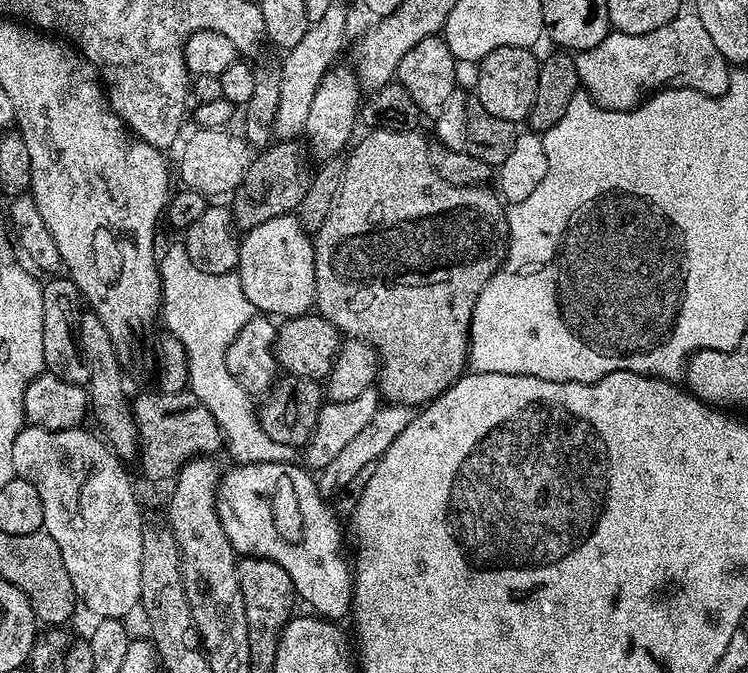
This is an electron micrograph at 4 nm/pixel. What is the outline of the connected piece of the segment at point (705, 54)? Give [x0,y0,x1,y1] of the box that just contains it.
[574,10,730,112]

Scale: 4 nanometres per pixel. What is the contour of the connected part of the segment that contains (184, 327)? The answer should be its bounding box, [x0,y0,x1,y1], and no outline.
[158,242,298,464]

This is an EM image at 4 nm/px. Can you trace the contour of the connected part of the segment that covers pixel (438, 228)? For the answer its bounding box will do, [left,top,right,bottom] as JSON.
[314,130,508,406]

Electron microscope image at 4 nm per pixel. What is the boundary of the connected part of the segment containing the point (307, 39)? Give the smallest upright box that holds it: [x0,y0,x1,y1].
[272,2,348,141]

